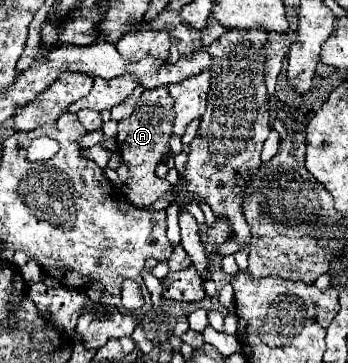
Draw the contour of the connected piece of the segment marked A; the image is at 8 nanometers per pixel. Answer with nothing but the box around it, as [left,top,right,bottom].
[117,86,173,208]

